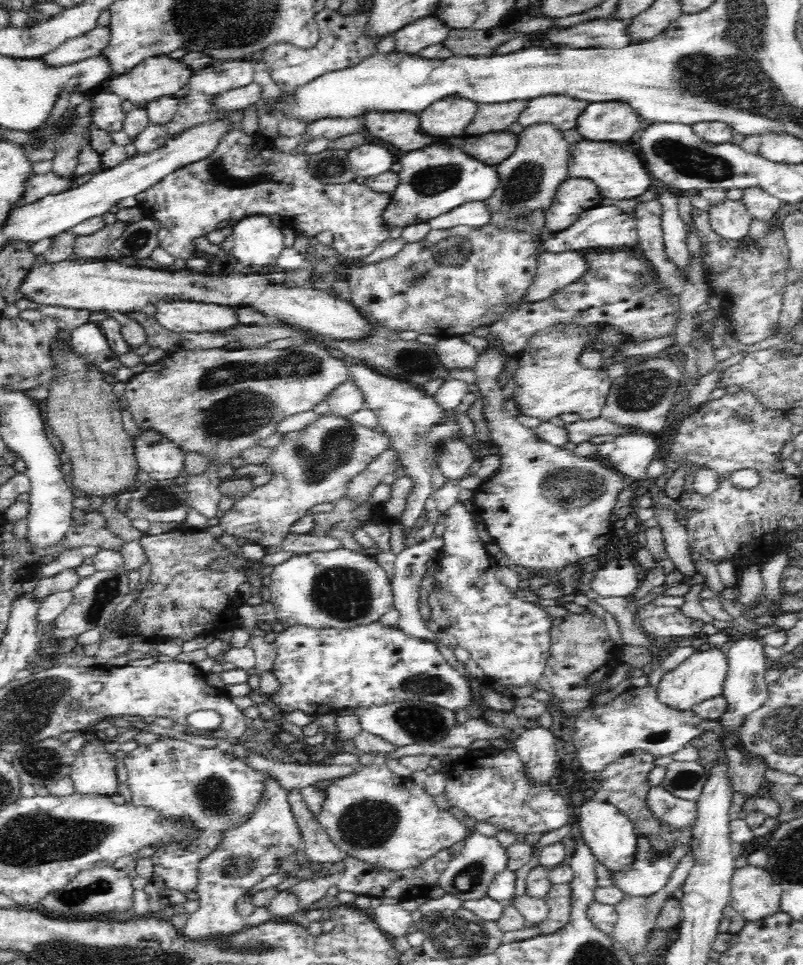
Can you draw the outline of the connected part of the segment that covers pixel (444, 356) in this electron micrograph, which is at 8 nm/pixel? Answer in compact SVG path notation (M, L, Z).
M459 337L440 339L435 344L439 360L448 370L473 370L480 354Z

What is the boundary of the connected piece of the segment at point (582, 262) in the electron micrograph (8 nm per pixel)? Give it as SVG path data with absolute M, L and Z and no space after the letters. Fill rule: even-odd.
M548 250L538 252L537 274L522 302L547 300L558 290L572 285L591 270L591 264L583 251L553 253Z

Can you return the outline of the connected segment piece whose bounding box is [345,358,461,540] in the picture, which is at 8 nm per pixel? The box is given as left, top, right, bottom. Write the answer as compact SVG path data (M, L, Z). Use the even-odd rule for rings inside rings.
M347 358L345 362L348 378L361 392L365 408L372 410L378 416L384 433L394 437L390 449L400 451L400 466L404 466L406 475L412 475L416 479L416 486L408 496L406 508L398 520L402 526L402 536L406 540L410 532L416 528L416 520L424 512L425 500L434 492L430 478L436 469L437 446L446 437L456 437L461 428L456 420L444 419L446 412L436 405L434 396L427 395L423 388L401 381L399 378L390 378L387 374L375 371L361 362Z

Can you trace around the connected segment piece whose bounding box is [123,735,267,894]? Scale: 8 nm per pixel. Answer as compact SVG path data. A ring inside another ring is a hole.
M160 735L155 741L144 743L128 752L123 764L128 772L128 787L130 787L131 801L134 806L152 809L156 815L168 823L192 829L191 835L185 839L168 839L152 854L153 871L162 878L166 888L181 893L195 892L198 887L200 862L208 854L216 852L222 846L224 832L241 828L247 824L259 810L266 797L267 781L260 772L249 768L236 754L228 754L216 748L204 748L190 744L188 740L168 738Z

